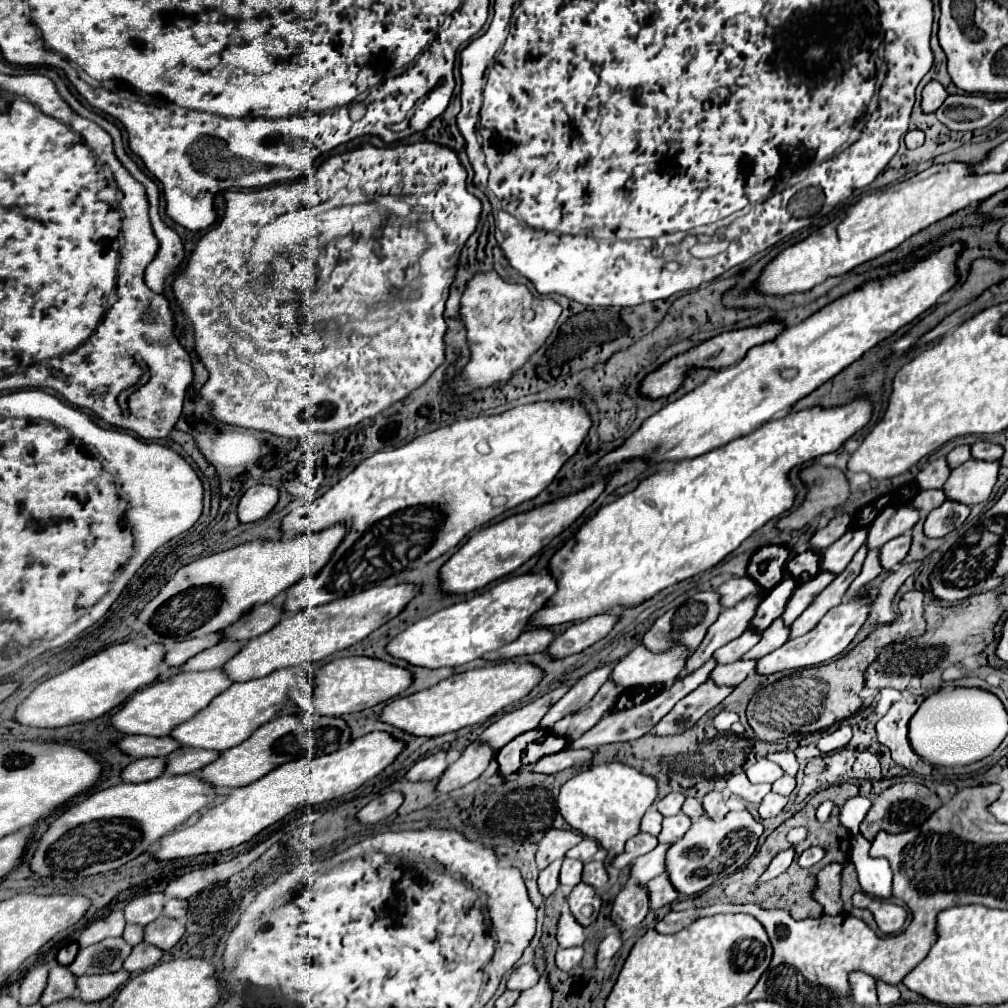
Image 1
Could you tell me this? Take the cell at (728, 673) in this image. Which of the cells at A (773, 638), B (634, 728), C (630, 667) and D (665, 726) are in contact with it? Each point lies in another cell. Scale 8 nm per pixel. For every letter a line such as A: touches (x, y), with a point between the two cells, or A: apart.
A: touches (748, 659)
B: touches (710, 672)
C: apart
D: touches (720, 685)

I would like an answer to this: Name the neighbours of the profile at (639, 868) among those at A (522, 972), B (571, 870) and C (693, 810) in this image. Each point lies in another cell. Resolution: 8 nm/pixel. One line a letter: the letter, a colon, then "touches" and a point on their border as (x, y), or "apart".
A: apart
B: apart
C: apart

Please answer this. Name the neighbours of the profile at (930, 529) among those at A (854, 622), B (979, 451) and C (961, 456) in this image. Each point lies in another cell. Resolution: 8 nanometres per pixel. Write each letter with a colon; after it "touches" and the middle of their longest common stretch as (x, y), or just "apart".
A: apart
B: apart
C: apart

